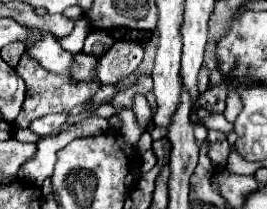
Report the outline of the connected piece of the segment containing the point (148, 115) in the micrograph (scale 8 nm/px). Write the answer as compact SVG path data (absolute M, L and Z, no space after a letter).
M136 96L134 98L134 114L136 114L136 120L138 120L138 126L142 128L142 130L146 130L146 126L152 122L152 108L150 108L150 104L148 104L148 100L144 98L144 96Z

